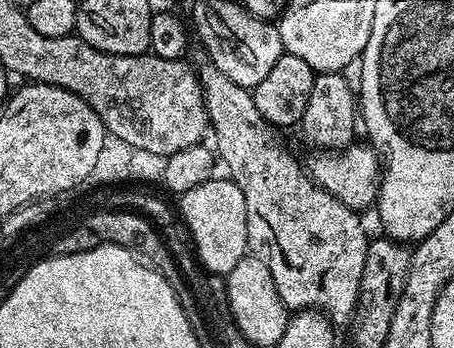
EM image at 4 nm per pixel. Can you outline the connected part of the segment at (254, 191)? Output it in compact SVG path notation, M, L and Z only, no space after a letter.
M210 62L198 65L199 85L203 87L203 100L207 106L209 128L215 132L218 159L228 168L230 179L241 190L247 211L247 247L269 266L277 294L288 310L318 310L326 314L332 325L346 325L359 307L361 270L365 270L365 254L369 235L359 221L356 209L342 204L333 194L315 183L310 175L275 141L276 129L259 116L255 97L237 82L225 78L221 70Z

